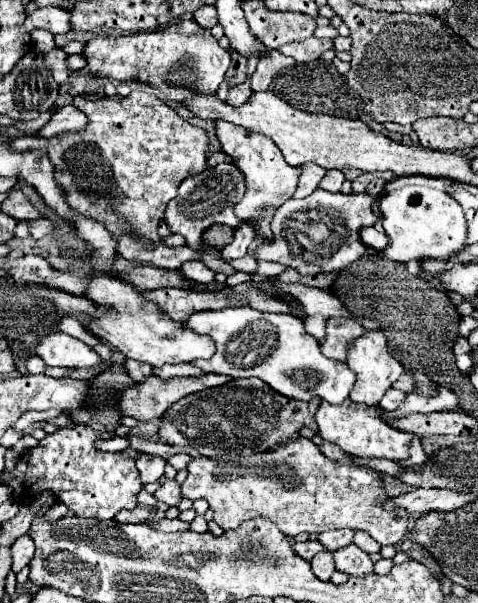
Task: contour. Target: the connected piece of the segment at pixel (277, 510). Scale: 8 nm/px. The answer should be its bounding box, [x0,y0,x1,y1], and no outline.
[181,438,409,544]

